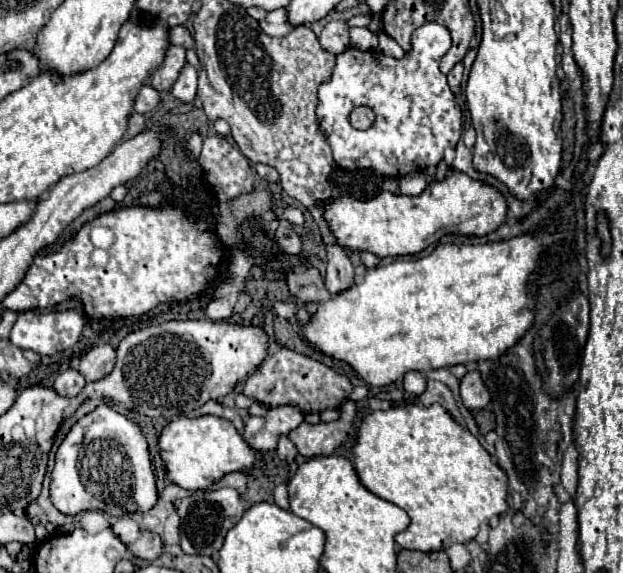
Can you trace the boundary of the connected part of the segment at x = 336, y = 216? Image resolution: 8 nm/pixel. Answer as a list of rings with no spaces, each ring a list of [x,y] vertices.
[[[452,170],[444,180],[434,180],[420,196],[398,196],[380,192],[370,200],[340,196],[328,202],[318,202],[322,218],[330,226],[338,246],[354,252],[372,252],[380,258],[418,254],[444,234],[486,236],[494,232],[508,212],[506,198],[492,186],[472,180],[468,174]]]

